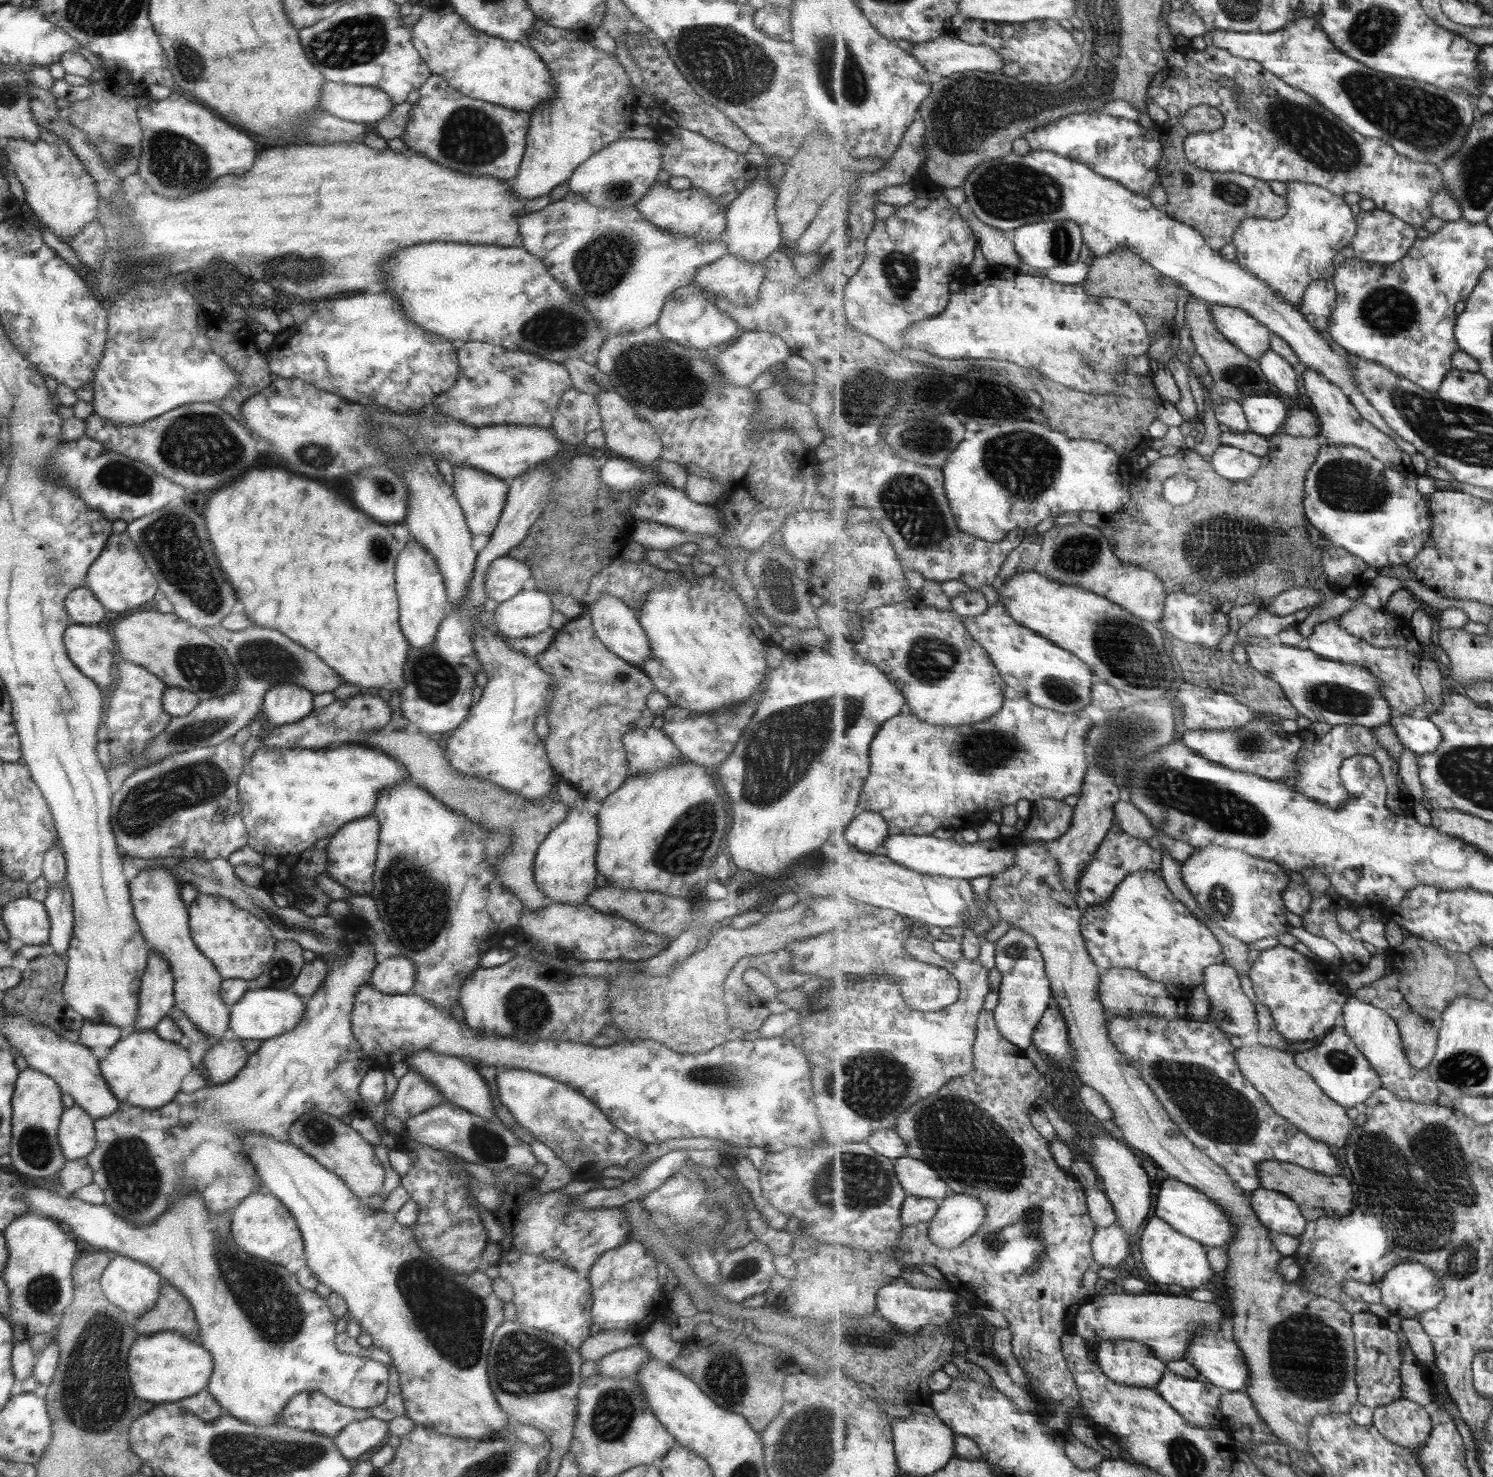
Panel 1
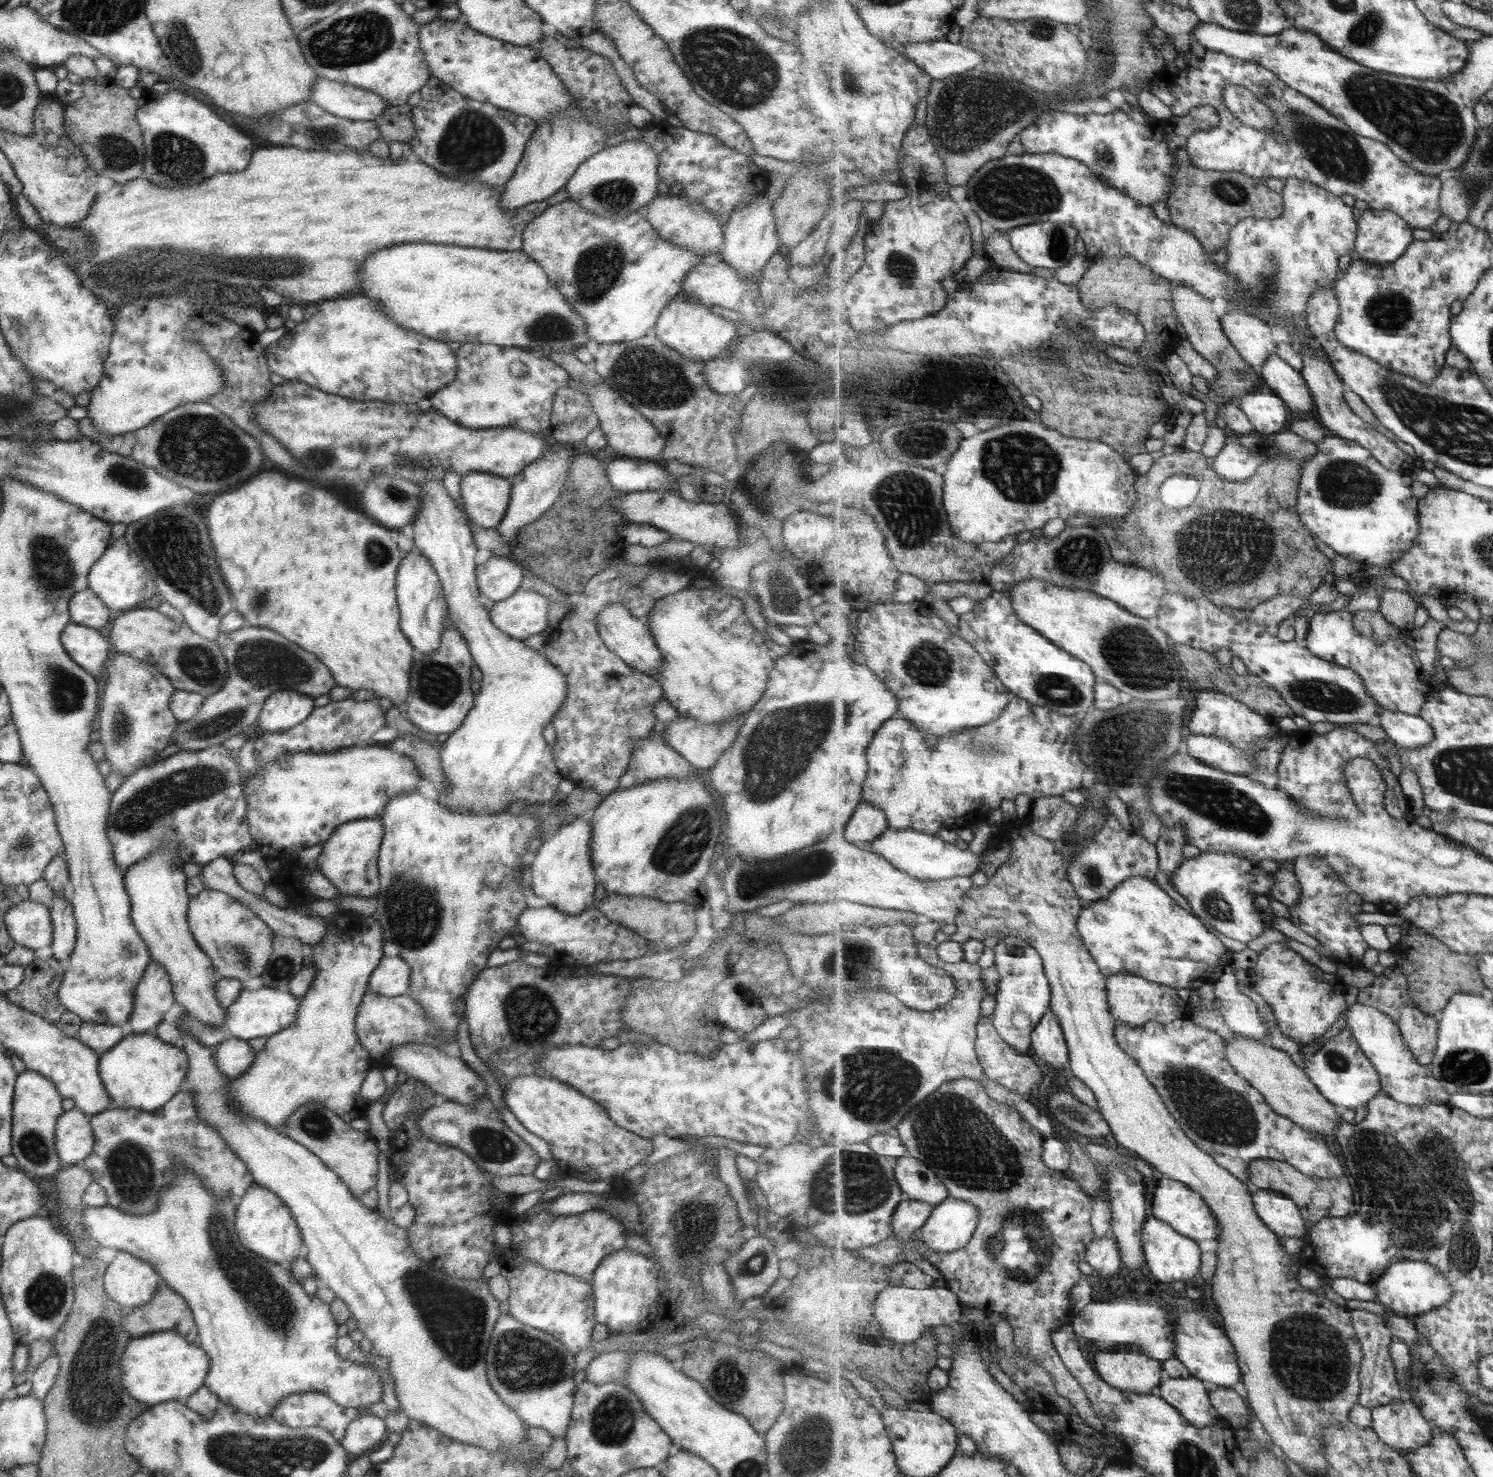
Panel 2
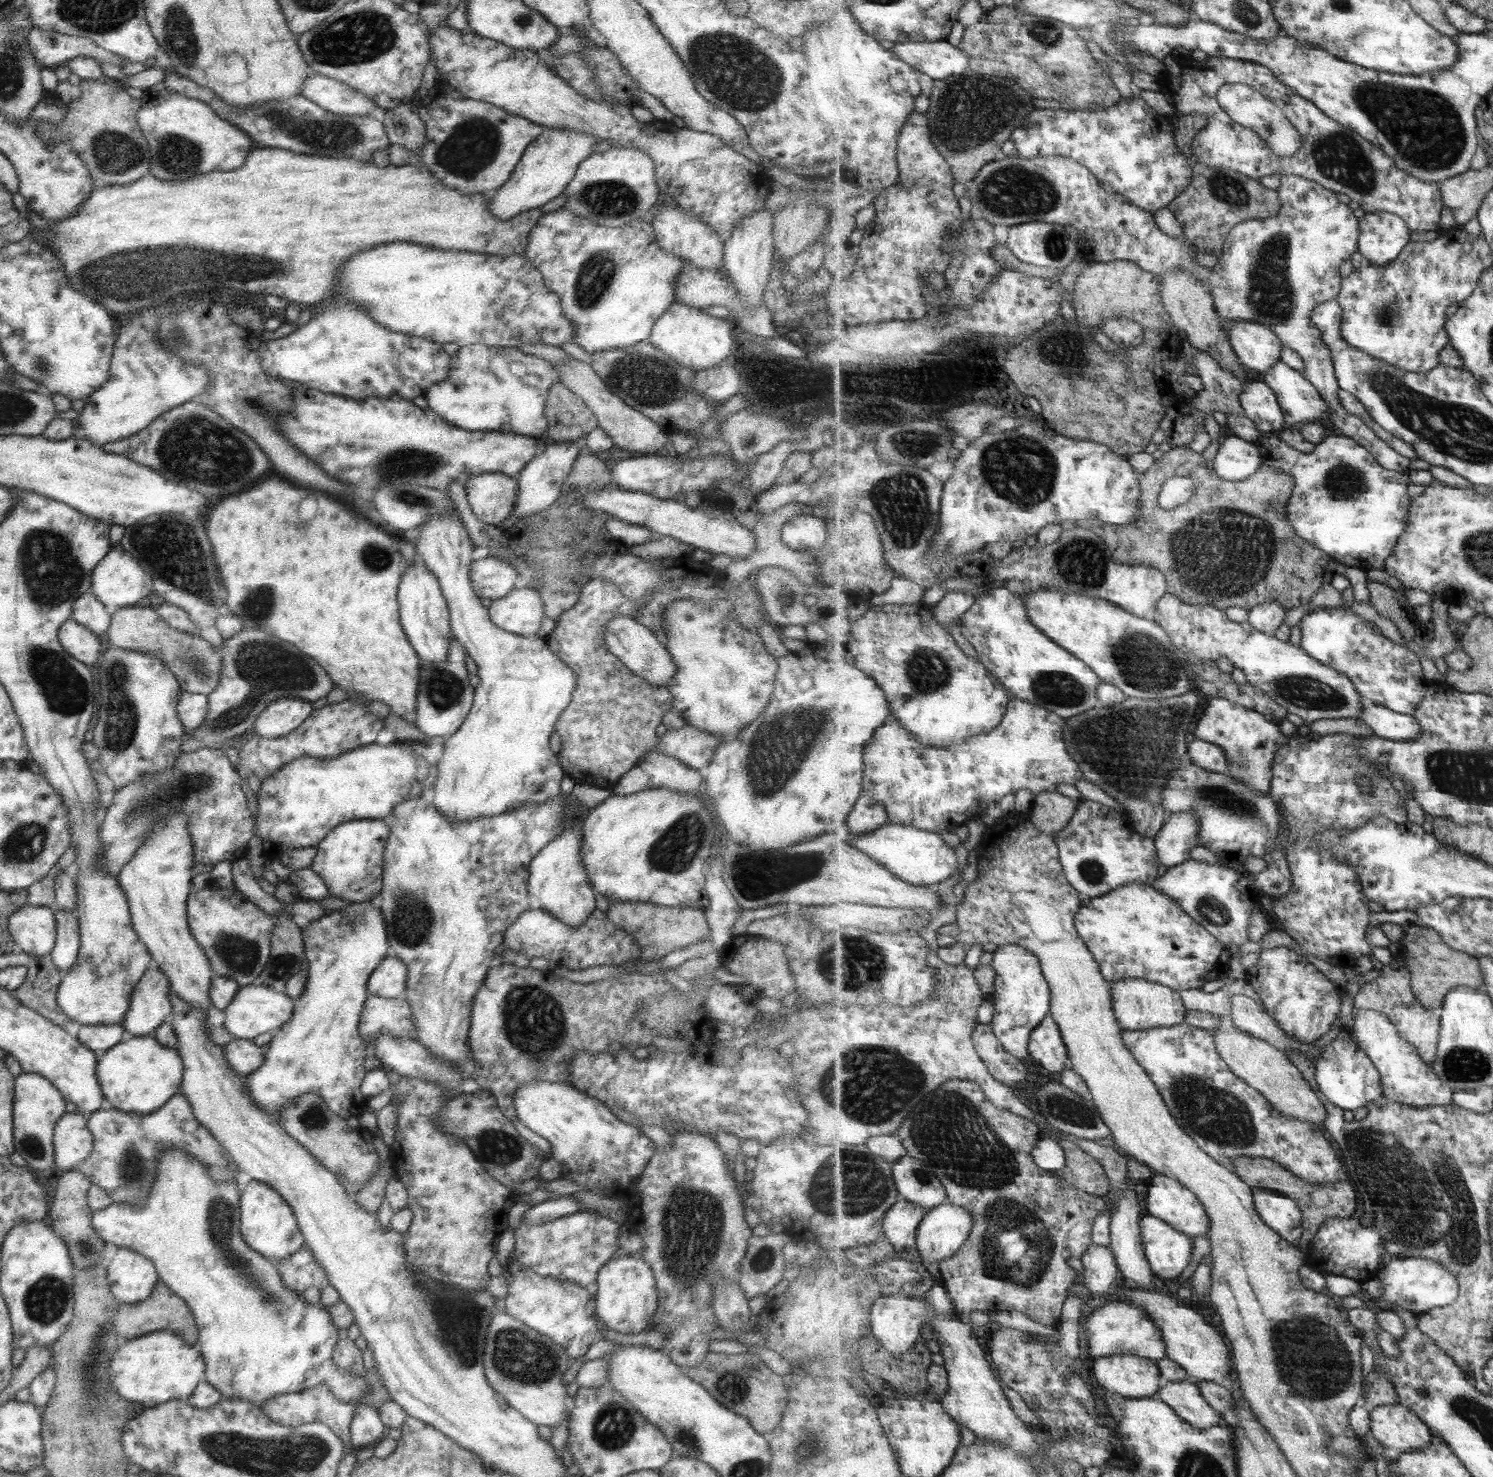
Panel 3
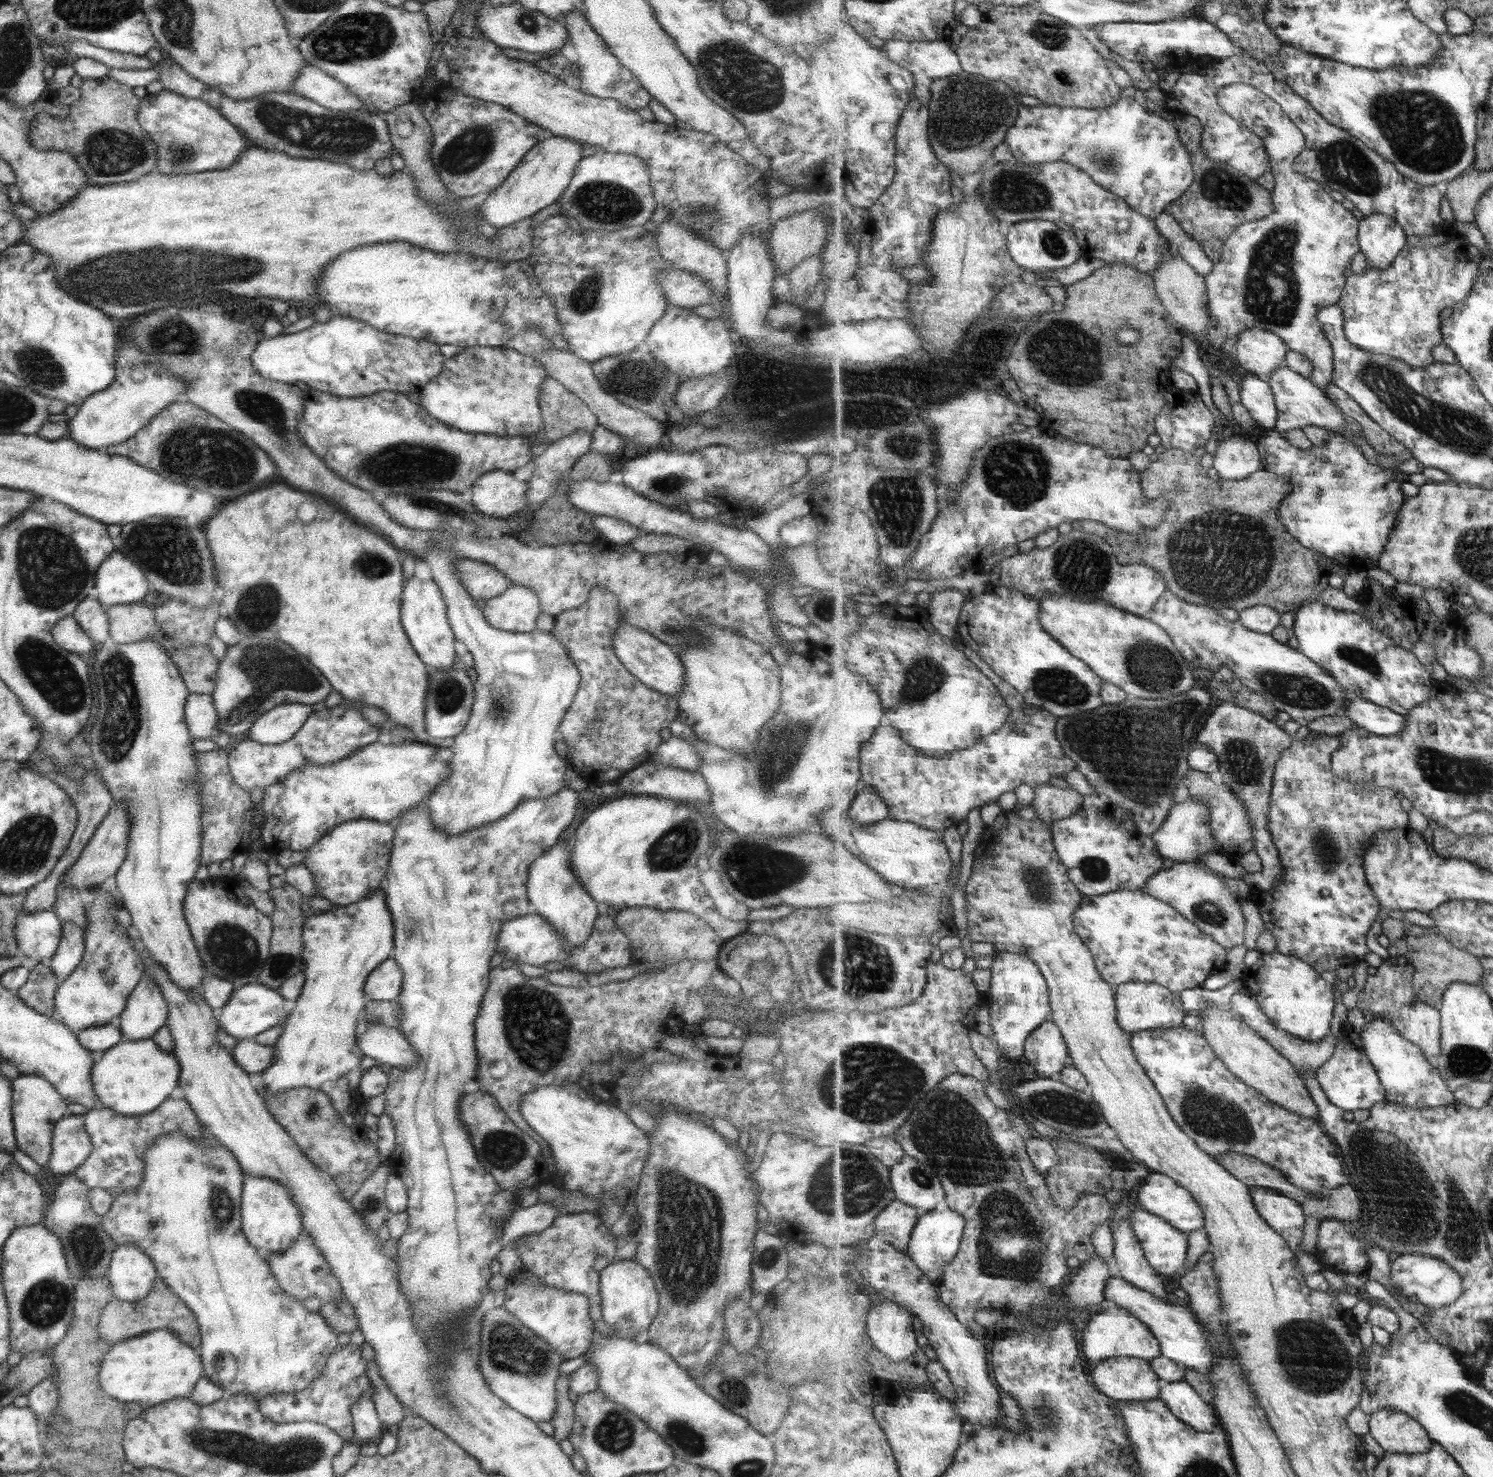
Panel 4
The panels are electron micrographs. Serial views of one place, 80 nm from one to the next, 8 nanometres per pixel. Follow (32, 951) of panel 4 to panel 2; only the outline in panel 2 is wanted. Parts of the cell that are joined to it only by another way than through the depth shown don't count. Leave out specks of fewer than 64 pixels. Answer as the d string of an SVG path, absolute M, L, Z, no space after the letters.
M29 900L9 907L4 914L9 938L27 950L47 948L52 941L52 926L47 906Z

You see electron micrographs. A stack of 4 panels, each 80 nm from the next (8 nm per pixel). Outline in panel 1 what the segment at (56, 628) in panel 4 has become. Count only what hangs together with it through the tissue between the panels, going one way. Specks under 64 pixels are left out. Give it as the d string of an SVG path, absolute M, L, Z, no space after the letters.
M70 625L62 638L68 659L107 695L114 679L115 650L109 632L93 625Z

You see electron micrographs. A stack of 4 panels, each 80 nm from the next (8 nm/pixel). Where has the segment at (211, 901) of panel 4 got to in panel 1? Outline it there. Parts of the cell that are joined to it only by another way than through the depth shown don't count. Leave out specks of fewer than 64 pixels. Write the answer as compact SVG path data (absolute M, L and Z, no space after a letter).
M197 894L187 909L194 945L213 965L219 977L253 980L259 977L274 951L275 939L267 927L249 912L219 896Z

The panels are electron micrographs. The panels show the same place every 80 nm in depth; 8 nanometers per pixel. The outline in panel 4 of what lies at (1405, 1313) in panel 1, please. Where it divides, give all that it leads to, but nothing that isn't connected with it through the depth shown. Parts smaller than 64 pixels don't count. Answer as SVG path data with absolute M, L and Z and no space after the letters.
M1403 1253L1403 1256L1394 1256L1392 1275L1394 1285L1401 1289L1403 1296L1417 1299L1419 1304L1423 1304L1427 1308L1449 1307L1459 1300L1464 1291L1459 1271L1439 1257L1419 1253Z

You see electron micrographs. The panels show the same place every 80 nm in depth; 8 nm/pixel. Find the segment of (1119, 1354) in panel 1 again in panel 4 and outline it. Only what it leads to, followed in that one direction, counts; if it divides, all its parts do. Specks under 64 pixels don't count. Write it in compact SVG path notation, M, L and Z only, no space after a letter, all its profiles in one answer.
M1111 1358L1092 1367L1091 1381L1107 1396L1125 1402L1159 1399L1162 1381L1149 1360Z

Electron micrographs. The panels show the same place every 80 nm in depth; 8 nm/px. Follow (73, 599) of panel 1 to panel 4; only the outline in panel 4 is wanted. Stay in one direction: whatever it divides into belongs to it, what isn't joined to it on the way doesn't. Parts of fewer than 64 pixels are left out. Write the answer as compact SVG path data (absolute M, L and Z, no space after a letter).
M93 594L79 602L71 616L93 644L103 644L109 640L108 618Z

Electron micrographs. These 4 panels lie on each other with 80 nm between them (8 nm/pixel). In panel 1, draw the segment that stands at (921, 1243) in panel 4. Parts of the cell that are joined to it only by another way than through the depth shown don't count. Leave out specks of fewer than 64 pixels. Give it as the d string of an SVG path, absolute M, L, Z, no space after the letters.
M951 1192L940 1202L938 1214L927 1225L929 1238L941 1249L957 1248L977 1234L987 1216L986 1205L981 1200L968 1194Z

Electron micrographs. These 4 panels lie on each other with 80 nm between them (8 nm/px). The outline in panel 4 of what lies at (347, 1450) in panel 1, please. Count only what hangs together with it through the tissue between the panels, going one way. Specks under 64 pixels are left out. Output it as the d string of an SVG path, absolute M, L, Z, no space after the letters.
M361 1393L350 1406L352 1436L365 1443L375 1442L382 1434L381 1423L377 1418L372 1394Z

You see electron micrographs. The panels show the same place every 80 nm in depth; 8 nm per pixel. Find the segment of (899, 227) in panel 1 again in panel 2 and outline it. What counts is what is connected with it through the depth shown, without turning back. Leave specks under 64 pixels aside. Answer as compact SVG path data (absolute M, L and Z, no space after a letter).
M914 123L914 125L907 131L905 135L905 140L903 140L902 155L900 155L900 160L902 160L902 171L903 178L900 180L899 184L905 187L907 196L903 197L901 200L889 201L883 204L884 213L882 217L877 220L877 222L872 222L869 232L865 234L864 240L866 241L866 259L863 266L848 278L848 282L844 282L841 285L835 285L830 289L830 312L833 313L834 319L839 321L839 316L843 312L843 318L847 316L851 328L855 331L863 333L884 333L890 326L899 324L900 322L906 320L922 319L929 315L934 315L936 312L942 311L946 307L949 293L945 290L942 285L942 280L944 278L953 277L955 273L958 273L967 261L973 258L975 250L973 250L973 238L971 238L971 230L969 230L969 224L965 219L965 213L961 212L959 204L949 196L949 190L951 190L951 185L946 179L946 164L944 163L943 157L937 150L937 146L934 144L930 130L926 123Z

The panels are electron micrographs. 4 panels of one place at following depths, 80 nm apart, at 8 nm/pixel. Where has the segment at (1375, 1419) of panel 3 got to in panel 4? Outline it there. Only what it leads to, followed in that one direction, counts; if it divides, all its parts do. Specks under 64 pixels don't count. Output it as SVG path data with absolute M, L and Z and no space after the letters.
M1379 1408L1370 1415L1370 1435L1386 1452L1405 1455L1425 1454L1434 1441L1425 1427L1404 1412Z

